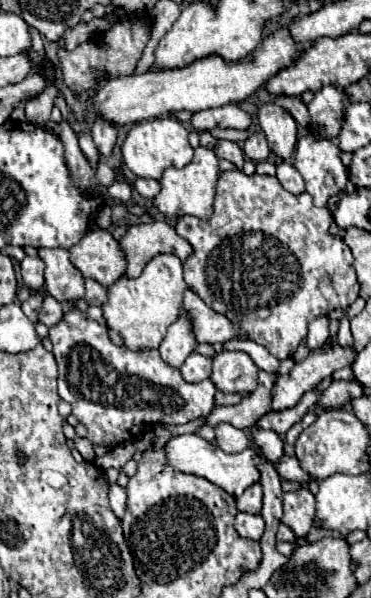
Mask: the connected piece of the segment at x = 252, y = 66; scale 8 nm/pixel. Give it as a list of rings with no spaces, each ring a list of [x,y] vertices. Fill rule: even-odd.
[[[281,28],[279,32],[271,34],[261,42],[261,48],[253,52],[251,60],[227,64],[219,56],[209,56],[177,70],[157,70],[145,72],[141,76],[111,78],[95,90],[89,102],[95,114],[103,114],[103,118],[107,118],[107,122],[115,122],[115,126],[135,124],[147,118],[157,118],[181,110],[199,112],[207,108],[217,108],[233,102],[243,102],[255,90],[259,90],[273,74],[293,64],[299,54],[301,50],[291,40],[287,28]]]

